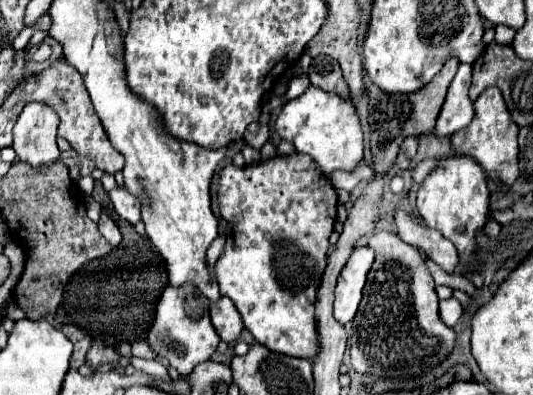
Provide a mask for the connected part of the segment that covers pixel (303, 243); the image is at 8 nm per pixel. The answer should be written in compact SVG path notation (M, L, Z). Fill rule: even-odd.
M292 153L244 167L236 167L234 163L224 165L218 183L218 203L220 213L228 223L226 247L214 265L220 293L234 301L246 329L260 345L268 345L290 357L306 357L312 361L314 353L318 353L314 301L322 269L326 267L326 253L330 247L328 237L334 231L336 221L336 189L306 153Z

